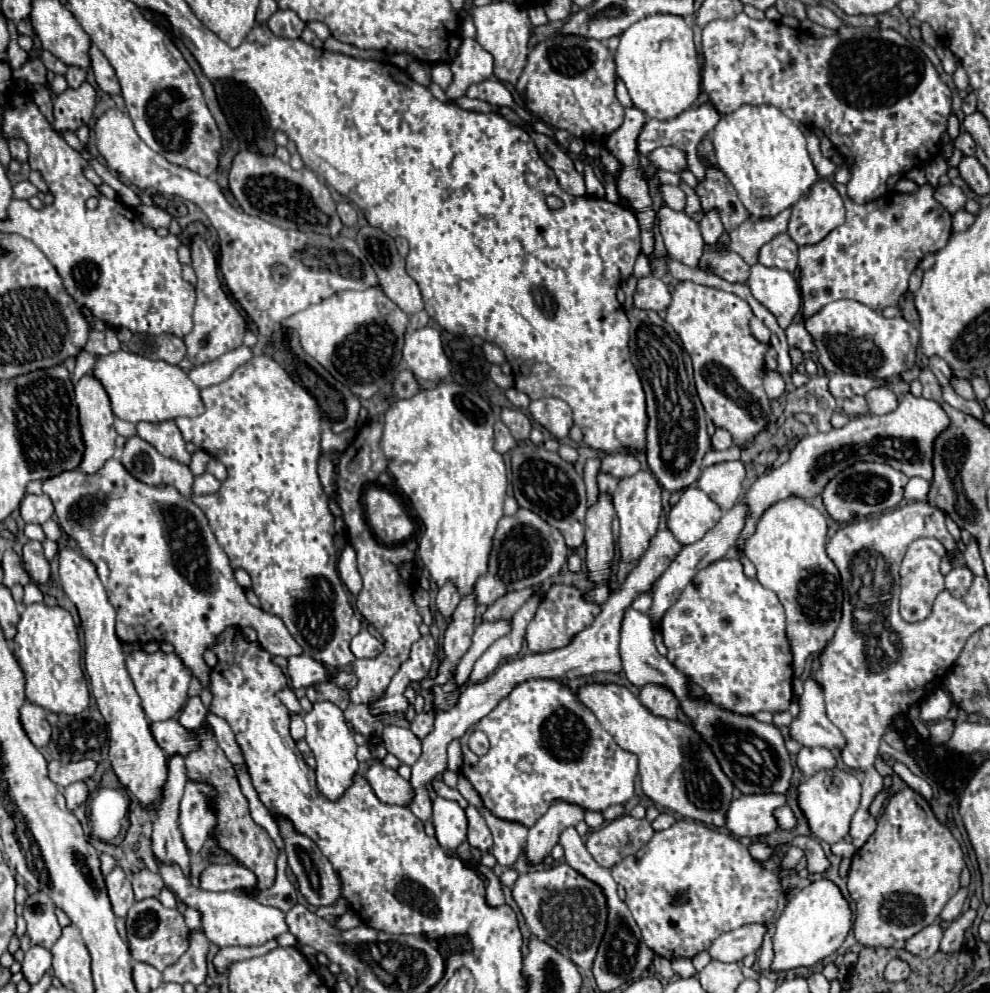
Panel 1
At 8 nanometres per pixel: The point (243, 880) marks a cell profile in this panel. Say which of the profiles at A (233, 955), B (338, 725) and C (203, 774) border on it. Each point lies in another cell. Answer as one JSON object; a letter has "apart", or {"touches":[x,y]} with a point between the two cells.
{"A":"apart","B":"apart","C":{"touches":[250,870]}}

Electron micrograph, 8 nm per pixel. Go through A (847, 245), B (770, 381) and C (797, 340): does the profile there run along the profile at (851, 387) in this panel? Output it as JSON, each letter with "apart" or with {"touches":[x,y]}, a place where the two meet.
{"A":"apart","B":"apart","C":"apart"}

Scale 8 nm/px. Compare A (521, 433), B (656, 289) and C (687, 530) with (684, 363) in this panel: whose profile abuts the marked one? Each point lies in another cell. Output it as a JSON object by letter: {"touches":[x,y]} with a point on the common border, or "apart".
{"A":"apart","B":{"touches":[647,309]},"C":{"touches":[687,486]}}

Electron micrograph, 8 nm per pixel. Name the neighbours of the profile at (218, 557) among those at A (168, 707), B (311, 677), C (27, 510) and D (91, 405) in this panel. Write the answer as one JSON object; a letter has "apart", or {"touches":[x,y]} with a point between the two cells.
{"A":{"touches":[181,662]},"B":{"touches":[294,655]},"C":{"touches":[52,502]},"D":{"touches":[98,471]}}

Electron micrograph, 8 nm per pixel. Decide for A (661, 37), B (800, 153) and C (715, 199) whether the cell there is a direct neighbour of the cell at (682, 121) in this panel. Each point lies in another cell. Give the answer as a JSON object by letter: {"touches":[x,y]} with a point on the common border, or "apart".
{"A":{"touches":[675,116]},"B":{"touches":[716,123]},"C":{"touches":[704,169]}}

